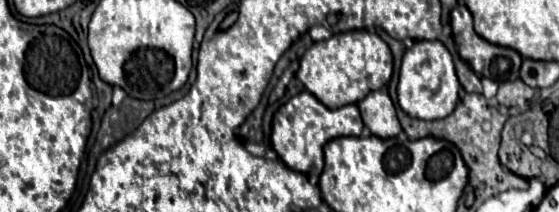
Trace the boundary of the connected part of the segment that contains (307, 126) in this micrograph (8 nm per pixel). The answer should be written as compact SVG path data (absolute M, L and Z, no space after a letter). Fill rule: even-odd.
M308 90L292 96L286 104L278 108L272 118L272 134L270 144L272 150L280 156L280 160L294 172L306 174L310 178L318 178L324 170L324 144L340 138L340 136L360 136L362 134L362 118L356 104L340 106L340 108L326 108L316 96Z

